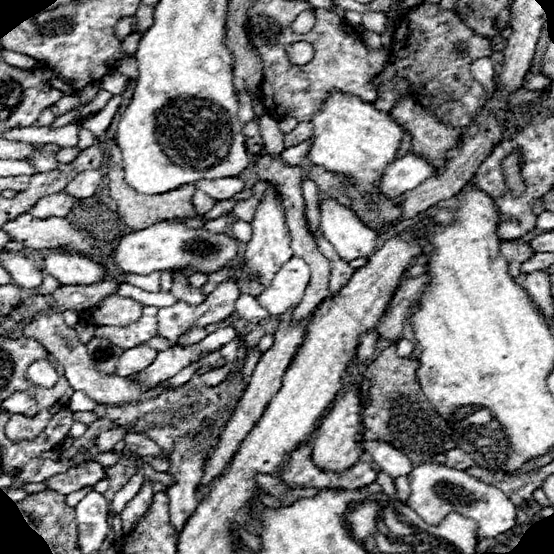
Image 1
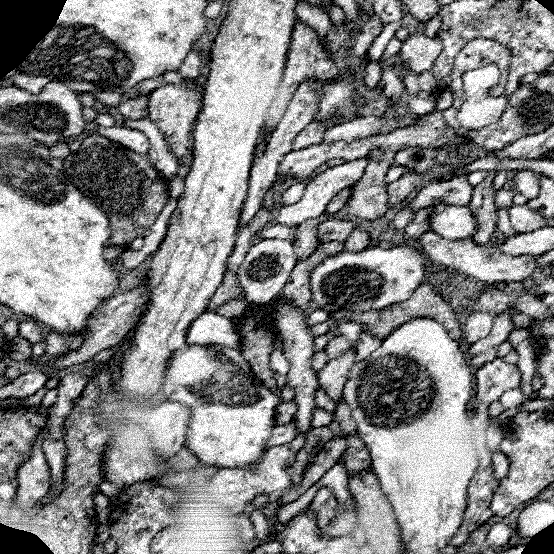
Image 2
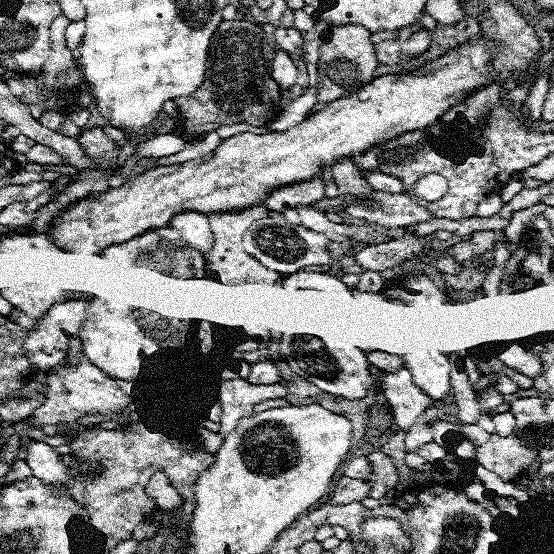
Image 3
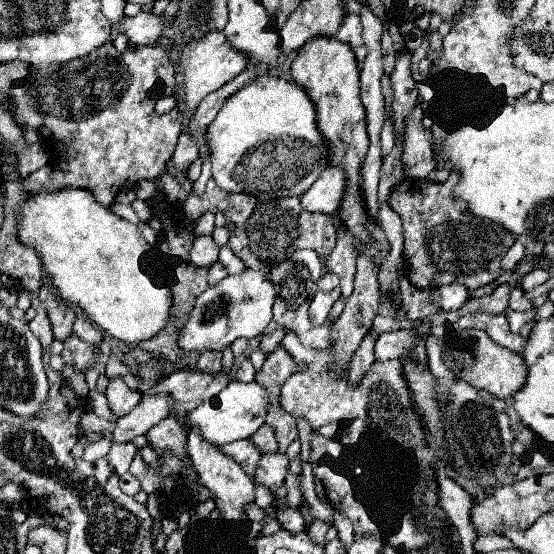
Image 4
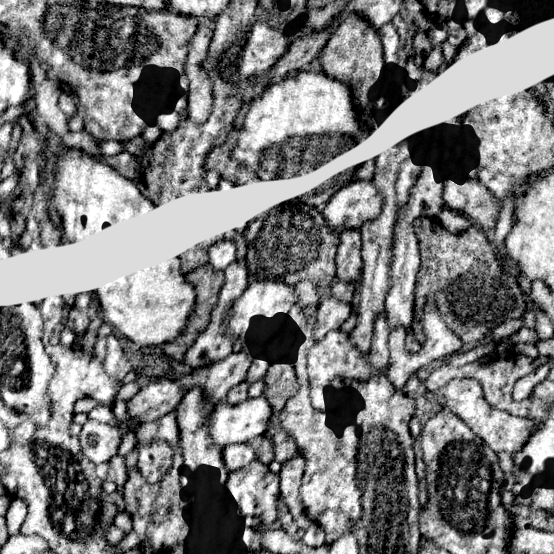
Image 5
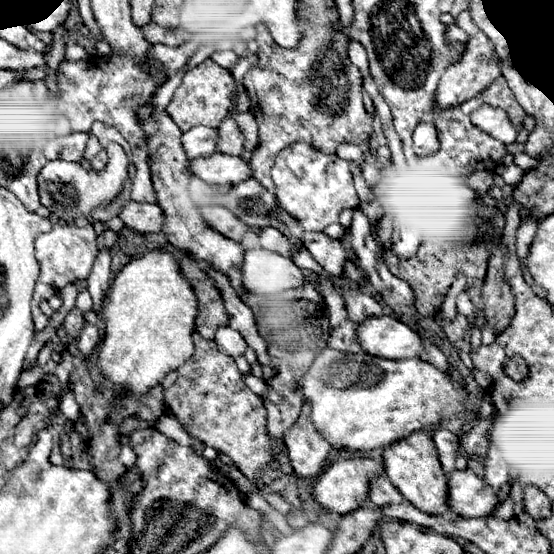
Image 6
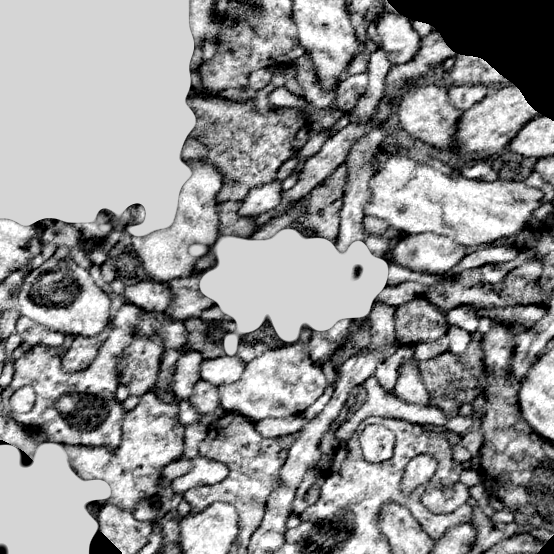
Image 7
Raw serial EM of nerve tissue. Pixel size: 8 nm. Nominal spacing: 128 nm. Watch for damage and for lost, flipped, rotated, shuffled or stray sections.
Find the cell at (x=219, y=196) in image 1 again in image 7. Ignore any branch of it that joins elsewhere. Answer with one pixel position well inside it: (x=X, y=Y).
(x=260, y=201)

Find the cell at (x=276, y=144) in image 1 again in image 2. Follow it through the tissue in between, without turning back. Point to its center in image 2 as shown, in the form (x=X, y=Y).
(x=319, y=416)

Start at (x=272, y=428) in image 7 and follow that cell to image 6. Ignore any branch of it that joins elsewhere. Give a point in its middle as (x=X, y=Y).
(x=354, y=152)

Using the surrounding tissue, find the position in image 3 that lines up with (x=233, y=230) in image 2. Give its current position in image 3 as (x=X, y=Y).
(x=283, y=195)

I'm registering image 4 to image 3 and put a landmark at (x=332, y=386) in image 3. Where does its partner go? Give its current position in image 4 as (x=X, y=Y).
(x=182, y=326)

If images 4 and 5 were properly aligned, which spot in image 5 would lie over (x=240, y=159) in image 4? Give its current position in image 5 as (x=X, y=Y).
(x=254, y=145)

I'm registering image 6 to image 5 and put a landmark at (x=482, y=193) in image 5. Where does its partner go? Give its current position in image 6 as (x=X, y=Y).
(x=492, y=329)

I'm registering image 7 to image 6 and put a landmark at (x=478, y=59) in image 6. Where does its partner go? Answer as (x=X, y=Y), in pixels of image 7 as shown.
(x=405, y=546)

